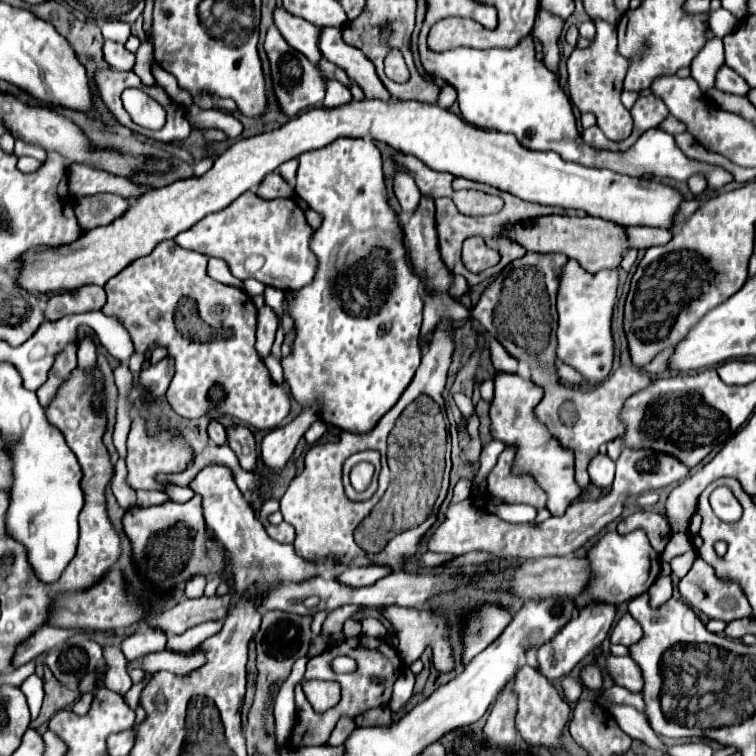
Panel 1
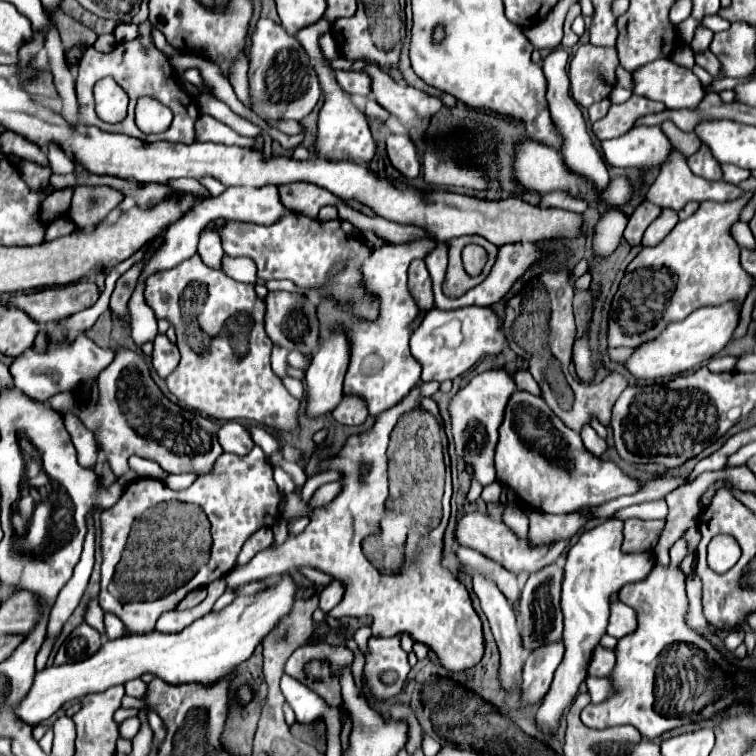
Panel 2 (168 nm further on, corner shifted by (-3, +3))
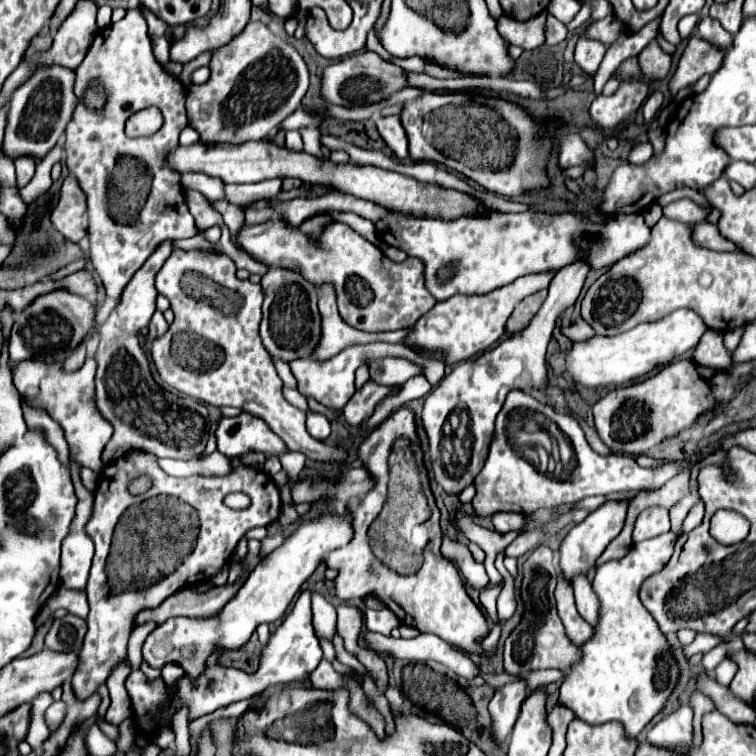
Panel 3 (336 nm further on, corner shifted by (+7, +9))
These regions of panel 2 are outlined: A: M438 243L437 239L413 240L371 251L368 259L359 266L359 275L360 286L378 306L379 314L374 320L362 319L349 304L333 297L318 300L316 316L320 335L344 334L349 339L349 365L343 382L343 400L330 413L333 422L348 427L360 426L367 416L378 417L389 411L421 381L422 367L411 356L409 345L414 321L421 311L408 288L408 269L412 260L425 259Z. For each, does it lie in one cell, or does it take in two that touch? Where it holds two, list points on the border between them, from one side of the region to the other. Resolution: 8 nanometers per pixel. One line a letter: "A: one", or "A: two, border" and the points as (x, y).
A: two, border (343, 395), (350, 394), (359, 397), (364, 402), (366, 411), (369, 414)

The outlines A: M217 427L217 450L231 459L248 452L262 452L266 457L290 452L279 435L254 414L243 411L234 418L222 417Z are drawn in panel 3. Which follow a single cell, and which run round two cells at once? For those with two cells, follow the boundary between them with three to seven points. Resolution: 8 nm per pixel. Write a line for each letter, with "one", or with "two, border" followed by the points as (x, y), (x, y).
A: one

